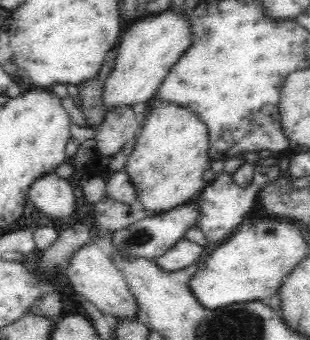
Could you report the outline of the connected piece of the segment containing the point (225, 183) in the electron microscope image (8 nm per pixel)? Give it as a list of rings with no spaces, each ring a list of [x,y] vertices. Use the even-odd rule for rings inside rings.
[[[256,165],[254,167],[252,183],[246,185],[246,187],[236,185],[232,179],[232,175],[229,175],[225,171],[218,175],[215,174],[214,178],[206,183],[206,187],[200,191],[200,195],[193,199],[193,202],[197,203],[201,210],[201,221],[197,228],[204,233],[208,243],[220,243],[228,240],[234,234],[234,231],[239,229],[245,215],[251,211],[254,199],[256,199],[256,195],[258,195],[260,189],[266,183],[274,181],[276,177],[280,177],[280,168],[278,165]]]

